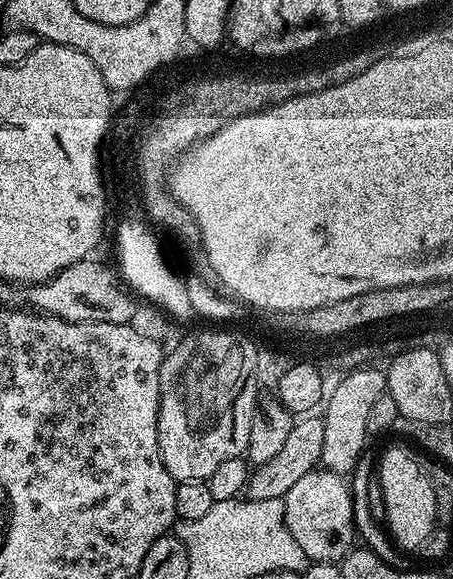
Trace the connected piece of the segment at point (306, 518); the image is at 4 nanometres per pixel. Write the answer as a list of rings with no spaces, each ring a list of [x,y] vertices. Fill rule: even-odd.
[[[316,467],[298,483],[293,483],[293,487],[289,487],[281,500],[285,507],[285,523],[289,535],[297,539],[297,547],[305,551],[308,562],[339,563],[351,552],[356,544],[357,506],[351,496],[350,484],[340,474]]]

